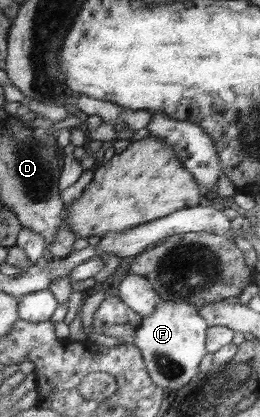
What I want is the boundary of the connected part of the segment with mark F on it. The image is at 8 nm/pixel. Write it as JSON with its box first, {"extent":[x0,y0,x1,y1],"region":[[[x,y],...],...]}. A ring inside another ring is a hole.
{"extent":[134,297,208,395],"region":[[[161,297],[157,300],[155,312],[138,325],[134,342],[157,386],[173,395],[196,379],[198,364],[207,350],[208,326],[194,304],[184,300],[162,300]]]}

